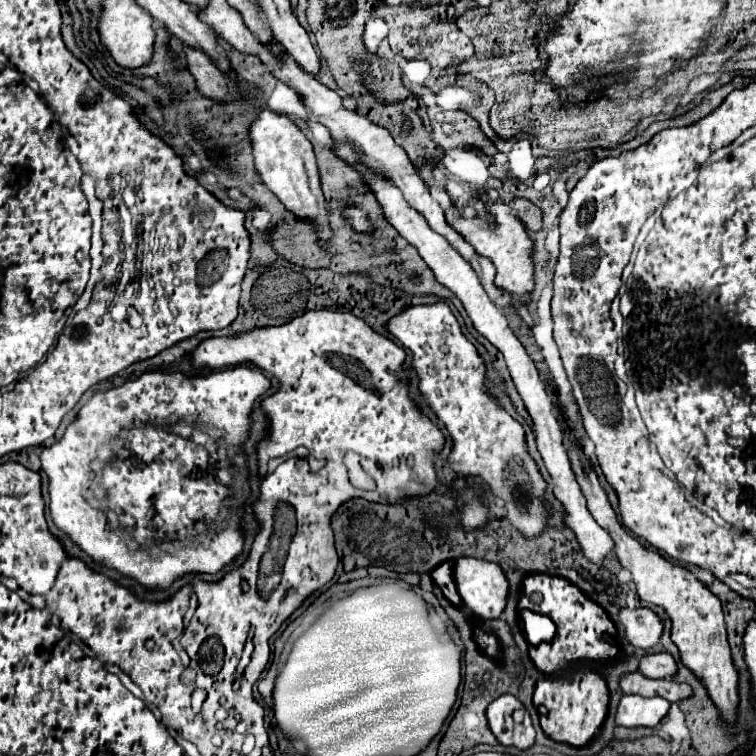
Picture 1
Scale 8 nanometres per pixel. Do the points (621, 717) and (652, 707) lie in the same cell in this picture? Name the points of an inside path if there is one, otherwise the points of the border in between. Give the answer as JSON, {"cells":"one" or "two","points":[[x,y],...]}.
{"cells":"one","points":[[636,715]]}

